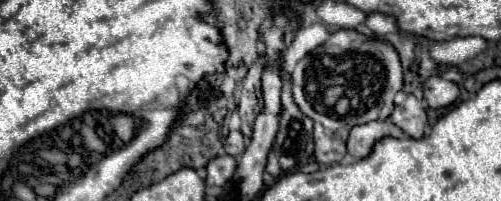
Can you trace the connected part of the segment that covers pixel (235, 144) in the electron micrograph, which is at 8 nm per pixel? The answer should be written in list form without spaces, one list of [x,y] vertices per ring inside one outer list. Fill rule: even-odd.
[[[239,130],[229,132],[229,136],[225,140],[225,150],[227,150],[227,154],[231,154],[235,158],[241,156],[241,152],[245,150],[245,138],[243,138],[243,134]]]

